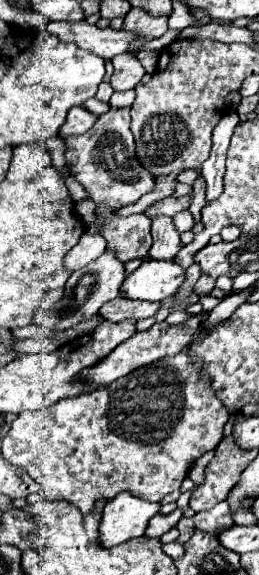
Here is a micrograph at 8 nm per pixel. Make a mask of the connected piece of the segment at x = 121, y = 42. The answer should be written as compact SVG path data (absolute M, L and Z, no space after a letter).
M86 19L78 23L48 21L46 29L54 33L60 41L76 43L82 49L88 49L102 59L112 59L120 53L126 53L132 43L142 39L138 33L128 33L124 27L122 29L112 29L112 27L100 29L96 25L90 25Z

